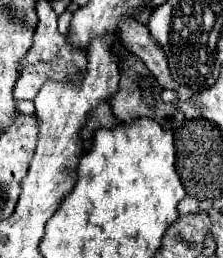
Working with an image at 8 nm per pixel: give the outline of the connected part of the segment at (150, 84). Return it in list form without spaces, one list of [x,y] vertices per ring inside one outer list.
[[[128,53],[122,61],[120,61],[120,83],[118,83],[118,91],[110,97],[110,107],[112,113],[118,121],[132,121],[138,117],[150,117],[154,121],[158,121],[162,125],[162,129],[176,129],[182,125],[184,115],[176,109],[176,105],[170,103],[162,103],[160,99],[162,87],[158,85],[156,77],[146,69],[146,65],[142,63],[142,59],[138,59],[136,55]]]

